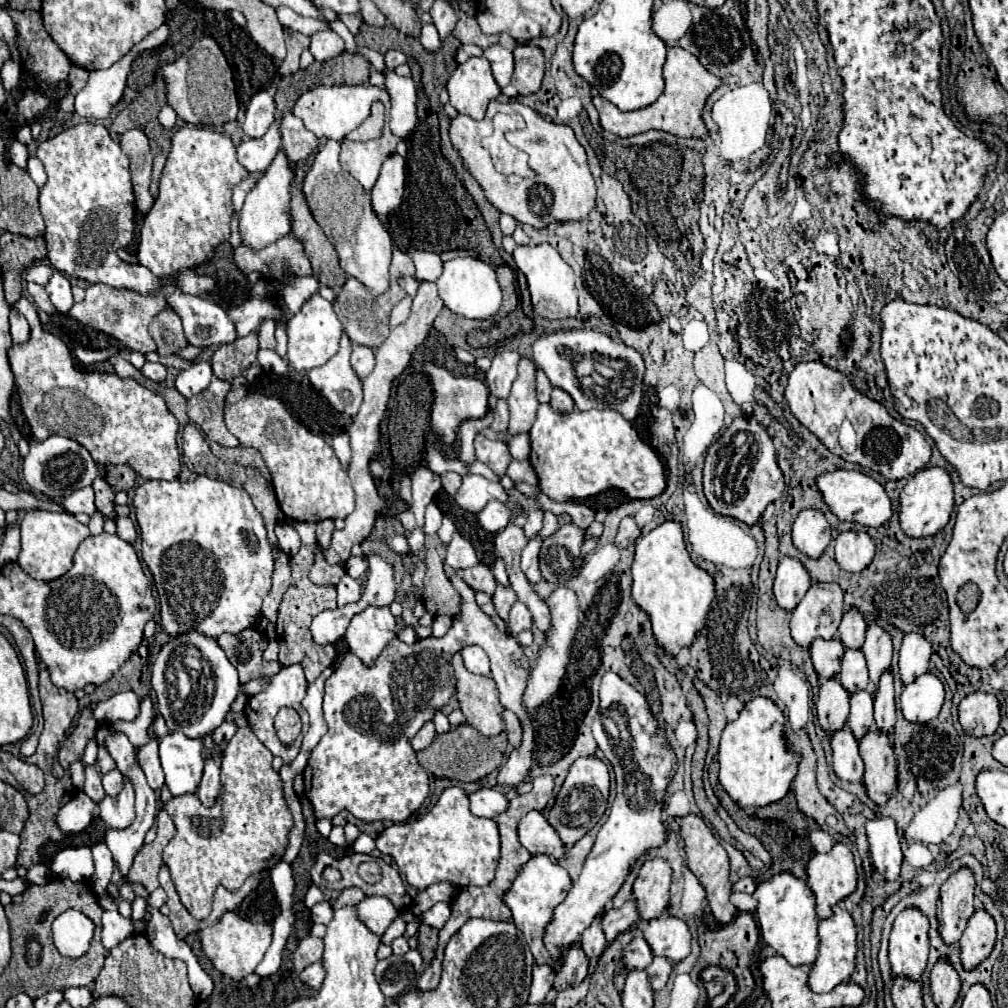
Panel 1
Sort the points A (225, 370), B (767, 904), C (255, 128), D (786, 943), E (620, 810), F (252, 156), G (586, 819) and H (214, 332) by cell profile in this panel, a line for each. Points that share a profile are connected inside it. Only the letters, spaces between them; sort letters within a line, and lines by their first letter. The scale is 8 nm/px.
A
B D
C
E
F
G
H

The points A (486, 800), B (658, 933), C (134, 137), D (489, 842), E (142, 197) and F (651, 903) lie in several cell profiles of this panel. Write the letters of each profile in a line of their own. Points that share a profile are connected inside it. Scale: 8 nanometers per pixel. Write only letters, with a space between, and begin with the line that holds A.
A
B
C E
D
F

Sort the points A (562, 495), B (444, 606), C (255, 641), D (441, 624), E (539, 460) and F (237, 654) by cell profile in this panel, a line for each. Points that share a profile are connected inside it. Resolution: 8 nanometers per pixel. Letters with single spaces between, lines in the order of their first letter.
A E
B
C F
D

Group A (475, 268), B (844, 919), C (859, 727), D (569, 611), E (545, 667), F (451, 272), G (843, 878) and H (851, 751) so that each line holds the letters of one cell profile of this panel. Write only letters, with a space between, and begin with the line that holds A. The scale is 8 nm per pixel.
A F
B
C
D E
G
H

